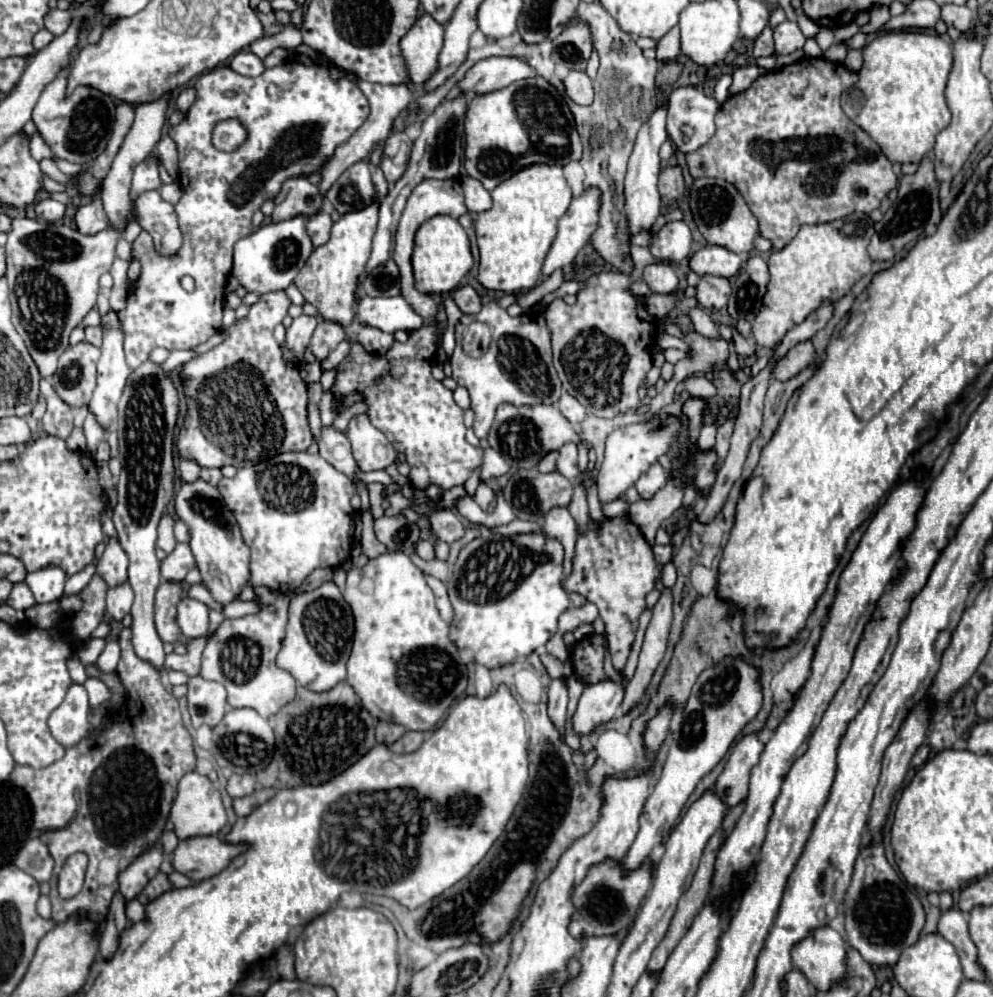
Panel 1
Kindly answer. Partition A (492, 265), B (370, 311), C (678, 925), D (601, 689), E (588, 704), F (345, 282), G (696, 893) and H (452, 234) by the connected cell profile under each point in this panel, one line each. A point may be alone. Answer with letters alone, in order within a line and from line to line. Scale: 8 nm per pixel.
A
B
C G
D E
F
H

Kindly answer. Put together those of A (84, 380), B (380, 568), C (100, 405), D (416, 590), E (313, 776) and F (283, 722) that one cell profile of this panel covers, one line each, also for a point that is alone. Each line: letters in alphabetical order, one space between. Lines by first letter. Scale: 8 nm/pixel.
A
B D
C
E F

